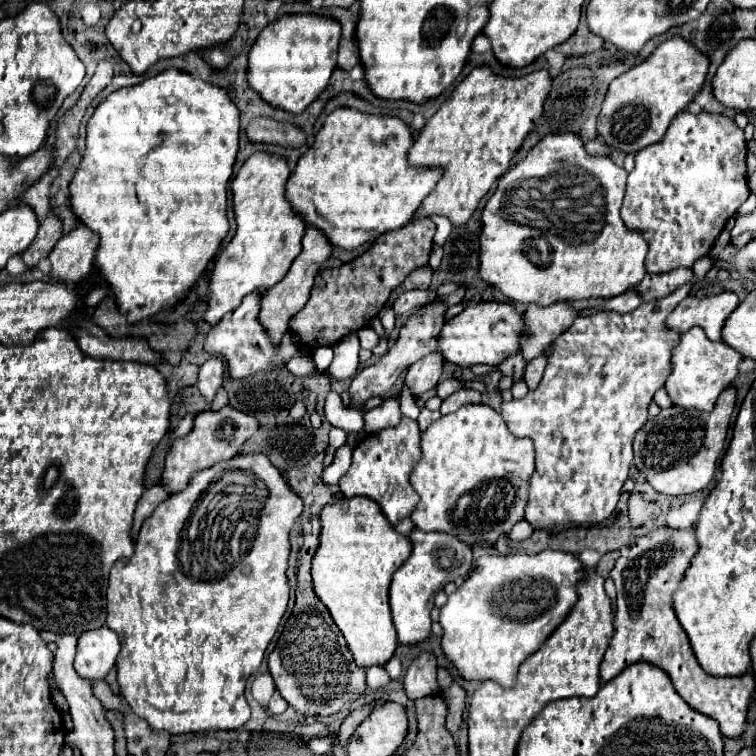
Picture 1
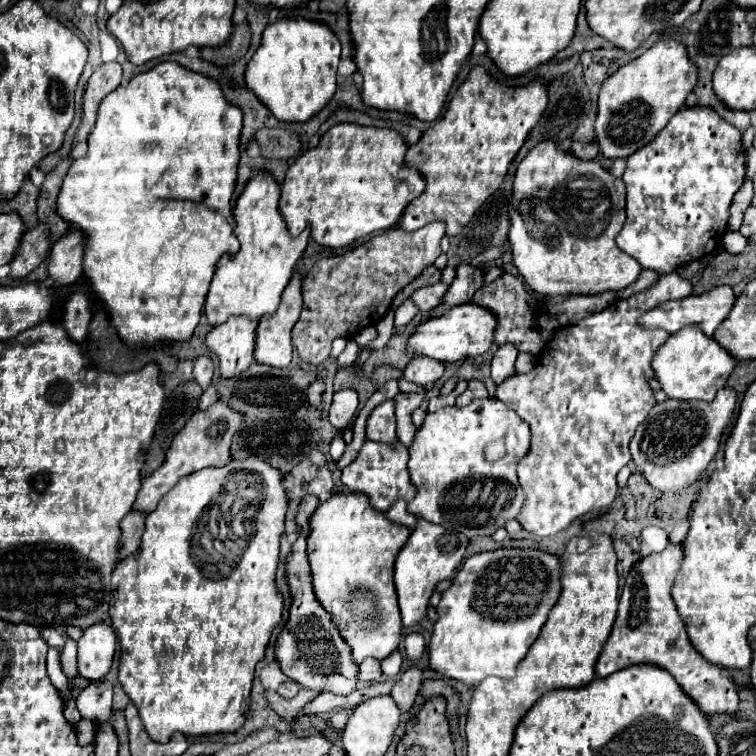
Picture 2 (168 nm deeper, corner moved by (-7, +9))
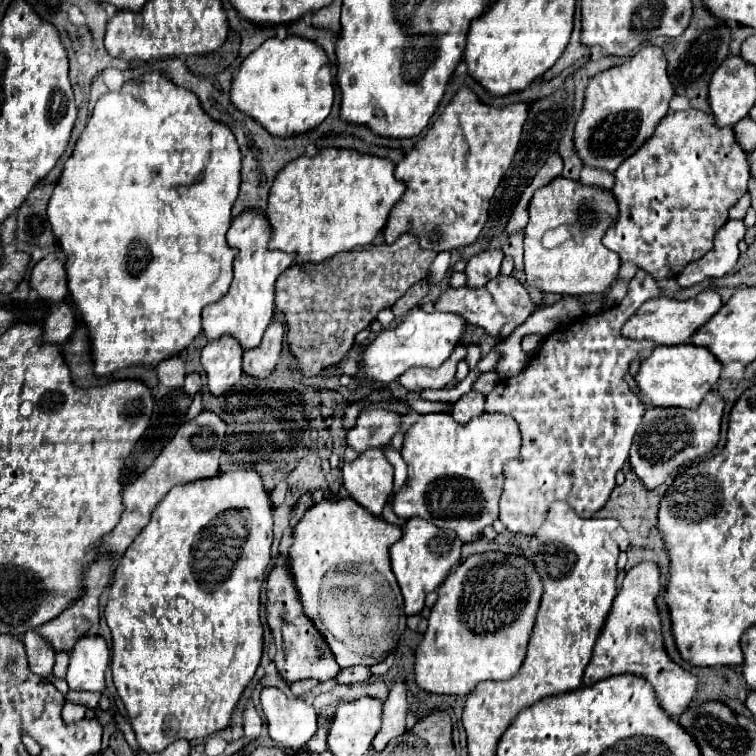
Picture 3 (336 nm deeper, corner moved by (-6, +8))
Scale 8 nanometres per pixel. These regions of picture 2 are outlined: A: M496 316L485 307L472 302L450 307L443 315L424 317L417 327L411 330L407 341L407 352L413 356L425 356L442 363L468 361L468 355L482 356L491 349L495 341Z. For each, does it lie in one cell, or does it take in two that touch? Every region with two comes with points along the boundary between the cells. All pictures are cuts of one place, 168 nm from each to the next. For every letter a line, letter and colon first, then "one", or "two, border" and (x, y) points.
A: one

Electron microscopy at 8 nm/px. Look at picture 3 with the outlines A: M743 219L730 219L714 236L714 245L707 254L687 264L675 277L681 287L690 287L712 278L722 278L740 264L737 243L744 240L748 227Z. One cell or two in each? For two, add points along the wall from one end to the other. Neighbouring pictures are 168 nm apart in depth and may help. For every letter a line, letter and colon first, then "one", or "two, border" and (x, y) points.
A: one

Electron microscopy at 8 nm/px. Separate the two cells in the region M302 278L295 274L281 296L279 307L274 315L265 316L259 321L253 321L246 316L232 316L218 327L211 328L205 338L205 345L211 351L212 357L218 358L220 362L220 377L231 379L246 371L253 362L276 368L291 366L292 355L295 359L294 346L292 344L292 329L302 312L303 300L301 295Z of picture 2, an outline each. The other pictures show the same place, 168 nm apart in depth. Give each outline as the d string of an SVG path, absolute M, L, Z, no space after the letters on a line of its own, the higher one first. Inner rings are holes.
M295 274L291 278L291 281L289 281L287 287L284 288L279 307L277 307L277 311L275 311L274 315L265 316L265 318L260 319L260 322L258 322L253 353L255 362L276 368L286 368L294 363L294 361L292 361L292 355L295 359L295 351L291 334L303 307L301 295L302 278L302 275Z
M232 316L207 333L205 345L212 357L218 358L222 379L237 377L255 362L253 353L258 322L246 316Z

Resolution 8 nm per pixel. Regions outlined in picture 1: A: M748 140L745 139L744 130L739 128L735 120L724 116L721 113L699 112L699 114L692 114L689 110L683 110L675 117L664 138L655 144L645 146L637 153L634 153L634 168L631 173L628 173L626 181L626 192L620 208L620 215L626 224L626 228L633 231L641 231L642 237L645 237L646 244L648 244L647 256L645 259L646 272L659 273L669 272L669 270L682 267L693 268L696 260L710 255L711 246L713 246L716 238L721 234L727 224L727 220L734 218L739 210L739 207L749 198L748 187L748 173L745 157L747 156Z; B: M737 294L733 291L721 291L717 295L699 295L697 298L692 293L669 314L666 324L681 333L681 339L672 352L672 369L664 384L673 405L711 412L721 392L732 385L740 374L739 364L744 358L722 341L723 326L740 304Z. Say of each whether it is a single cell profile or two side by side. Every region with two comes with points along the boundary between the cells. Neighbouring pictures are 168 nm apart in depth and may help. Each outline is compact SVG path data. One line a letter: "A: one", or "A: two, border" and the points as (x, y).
A: one
B: two, border (681, 334), (691, 327), (698, 326), (710, 339), (721, 341)

